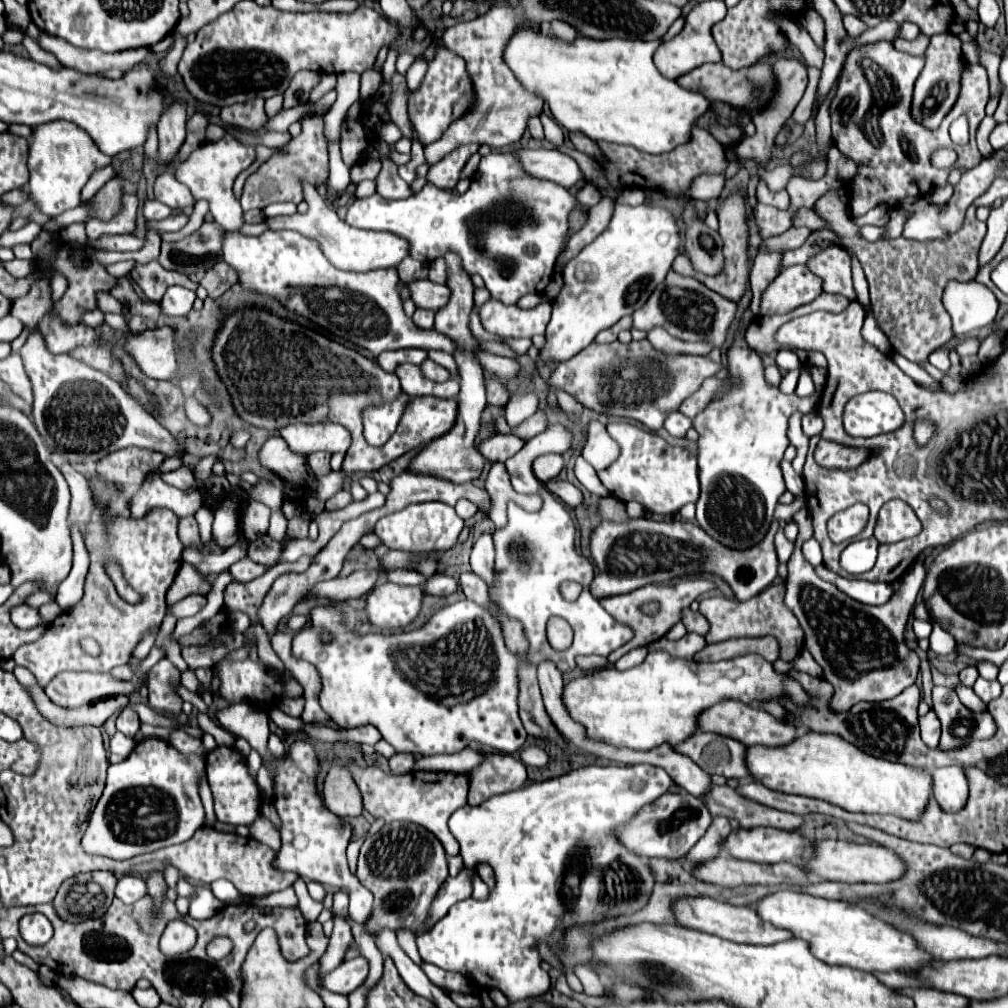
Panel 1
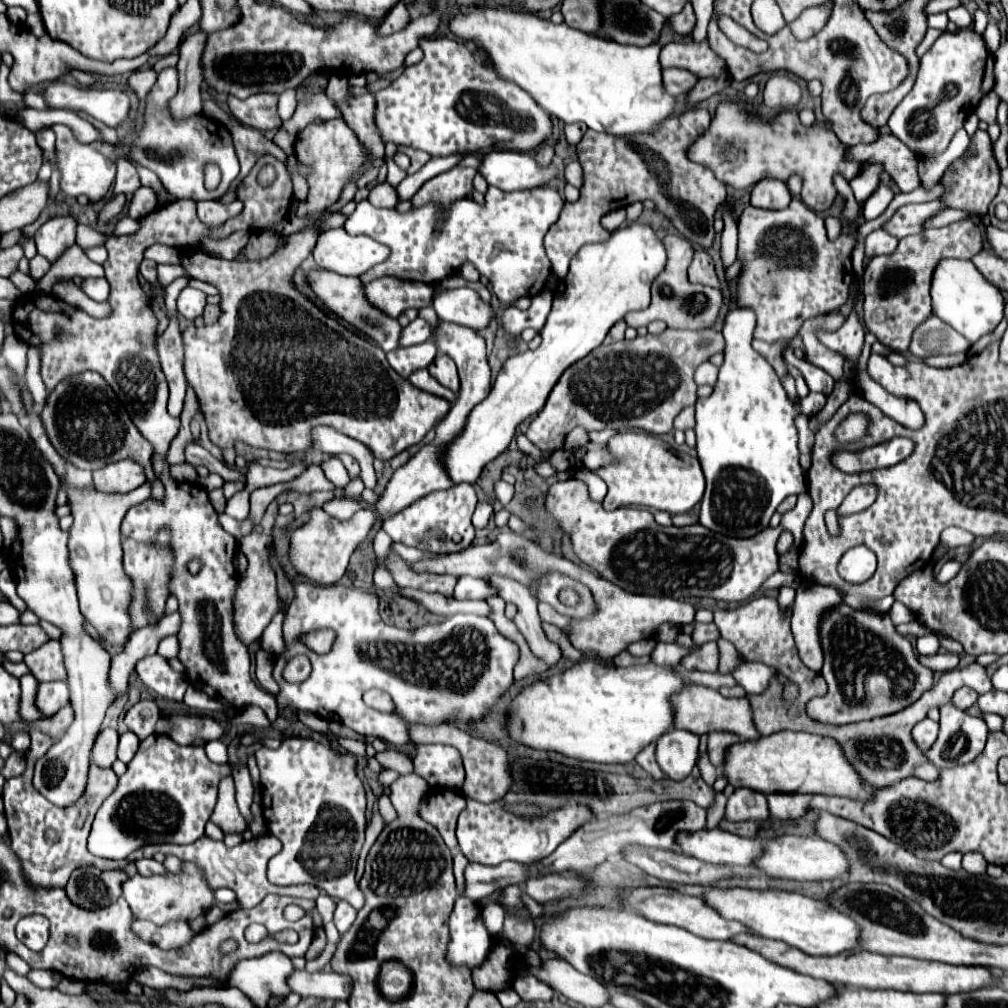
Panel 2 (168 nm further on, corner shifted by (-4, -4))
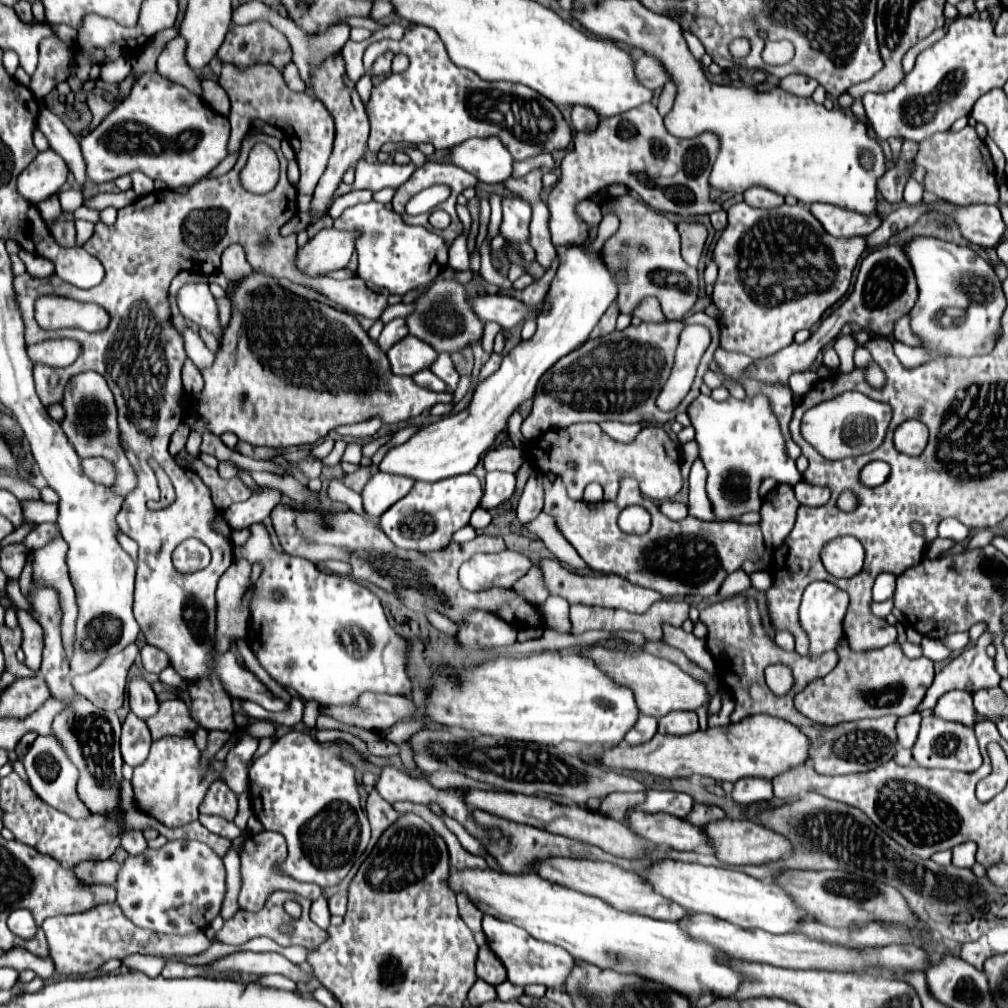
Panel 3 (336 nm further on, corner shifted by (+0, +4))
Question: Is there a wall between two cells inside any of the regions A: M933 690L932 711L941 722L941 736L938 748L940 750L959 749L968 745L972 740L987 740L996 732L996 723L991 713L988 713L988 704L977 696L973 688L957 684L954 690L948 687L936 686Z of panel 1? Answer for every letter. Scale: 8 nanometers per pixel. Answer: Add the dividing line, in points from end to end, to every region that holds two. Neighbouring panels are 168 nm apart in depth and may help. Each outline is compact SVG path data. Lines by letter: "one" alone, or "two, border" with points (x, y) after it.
A: two, border (955, 689), (958, 698), (970, 709), (973, 711), (986, 711)

